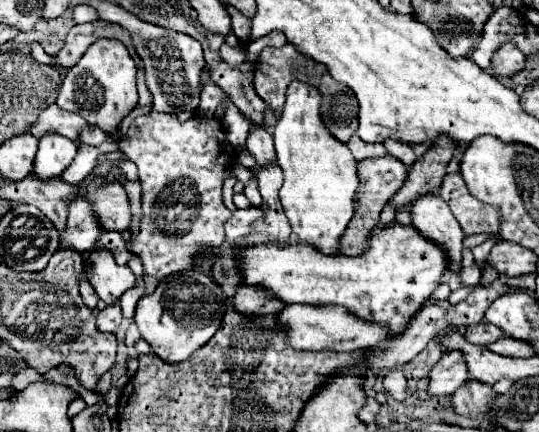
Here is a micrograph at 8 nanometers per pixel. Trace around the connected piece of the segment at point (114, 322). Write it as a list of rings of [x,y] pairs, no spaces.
[[[107,305],[99,315],[97,315],[97,329],[103,333],[115,333],[115,329],[121,323],[121,305]]]

